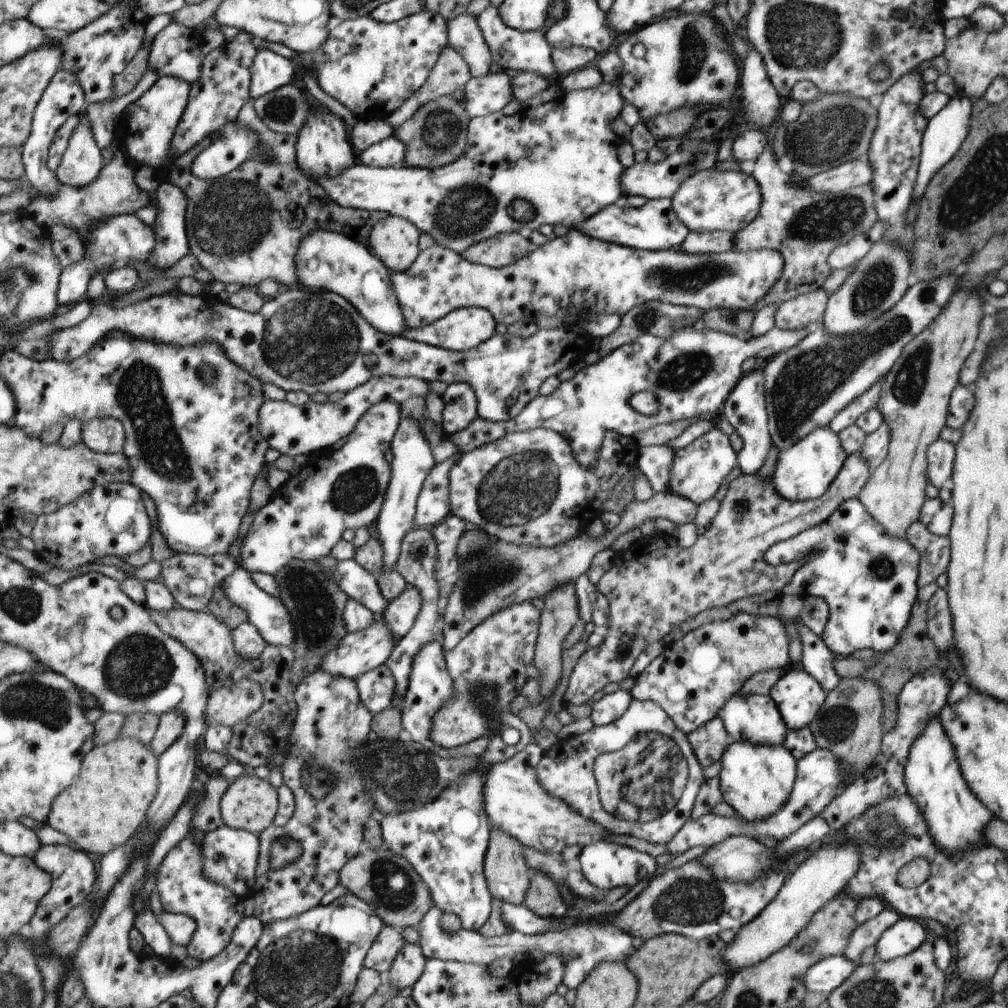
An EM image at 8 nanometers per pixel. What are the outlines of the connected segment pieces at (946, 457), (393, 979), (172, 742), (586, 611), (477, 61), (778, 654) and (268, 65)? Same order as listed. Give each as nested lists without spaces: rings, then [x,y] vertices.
[[[937,439],[927,447],[927,480],[935,488],[949,485],[953,466],[954,445],[950,441]]]
[[[405,943],[399,951],[397,958],[394,960],[393,966],[389,973],[385,976],[385,980],[397,988],[401,992],[408,992],[415,984],[415,981],[425,966],[426,959],[417,945]]]
[[[173,710],[166,715],[160,716],[160,725],[151,748],[155,754],[160,757],[169,748],[182,743],[185,737],[186,716],[181,712]]]
[[[583,573],[573,584],[575,600],[577,600],[577,616],[579,622],[594,624],[596,630],[604,630],[607,626],[607,598],[603,596],[596,586],[593,586]]]
[[[465,12],[455,19],[446,21],[446,27],[446,46],[455,50],[463,58],[471,77],[485,76],[492,60],[477,26],[476,18]]]
[[[745,611],[737,612],[727,620],[712,621],[687,632],[679,640],[665,645],[663,652],[653,658],[643,670],[634,677],[629,690],[632,698],[651,700],[662,708],[675,726],[689,736],[691,731],[701,727],[718,716],[723,704],[740,691],[742,684],[756,672],[764,670],[785,670],[790,666],[788,655],[788,636],[781,620],[776,616],[755,616]]]
[[[271,50],[258,51],[252,67],[250,91],[253,100],[293,82],[296,82],[296,74],[290,58],[279,56]]]

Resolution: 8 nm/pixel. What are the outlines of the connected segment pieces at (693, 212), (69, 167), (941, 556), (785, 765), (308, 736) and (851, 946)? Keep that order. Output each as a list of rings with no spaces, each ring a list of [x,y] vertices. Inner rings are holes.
[[[713,167],[691,172],[682,180],[670,198],[675,216],[686,225],[689,232],[741,230],[757,218],[761,202],[762,193],[759,192],[758,183],[754,177],[742,171],[721,171]]]
[[[86,110],[80,116],[79,128],[75,130],[56,172],[61,183],[75,188],[85,188],[93,184],[101,176],[104,167],[102,148],[95,140]]]
[[[918,520],[910,524],[904,537],[921,556],[918,563],[918,588],[931,584],[949,562],[949,540],[931,534]]]
[[[729,742],[719,770],[719,792],[725,801],[742,820],[753,822],[763,820],[790,799],[791,789],[794,787],[795,776],[798,775],[798,762],[786,748],[781,746],[761,746],[749,742]]]
[[[322,668],[306,676],[296,687],[294,698],[297,702],[297,718],[294,719],[293,731],[289,738],[289,756],[285,758],[281,772],[283,783],[291,790],[296,798],[296,807],[291,820],[285,826],[272,826],[260,834],[261,853],[258,862],[258,884],[253,897],[255,907],[253,914],[263,922],[264,925],[279,920],[287,920],[294,916],[301,916],[312,908],[322,904],[323,897],[331,892],[340,883],[341,871],[347,862],[357,855],[364,848],[362,835],[365,834],[367,816],[373,810],[373,798],[367,790],[367,776],[361,772],[361,764],[353,760],[353,754],[357,748],[367,744],[369,736],[369,720],[373,714],[366,708],[366,705],[359,700],[358,689],[354,680],[333,676]],[[313,766],[319,766],[327,770],[335,780],[335,788],[325,800],[317,800],[311,796],[311,792],[303,786],[303,772],[311,770]],[[283,836],[289,836],[297,840],[303,848],[303,856],[289,864],[287,868],[273,868],[271,862],[271,848],[275,840]]]
[[[885,906],[877,916],[862,922],[855,928],[851,935],[850,943],[843,950],[842,956],[845,956],[847,960],[851,960],[853,964],[858,964],[861,952],[865,948],[869,948],[869,946],[874,946],[881,933],[893,926],[899,920],[899,917],[900,915],[895,910]]]

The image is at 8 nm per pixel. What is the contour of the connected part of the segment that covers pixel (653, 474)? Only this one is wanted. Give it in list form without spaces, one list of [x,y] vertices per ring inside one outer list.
[[[667,444],[641,447],[641,452],[636,458],[636,466],[638,471],[643,473],[654,493],[668,488],[673,456],[675,449]]]

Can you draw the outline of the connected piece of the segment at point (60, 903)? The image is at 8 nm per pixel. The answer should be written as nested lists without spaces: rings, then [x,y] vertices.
[[[43,844],[34,854],[33,859],[45,872],[49,872],[51,878],[53,878],[51,890],[39,903],[38,911],[30,922],[33,932],[32,939],[35,942],[45,942],[47,934],[55,926],[59,926],[75,907],[90,900],[93,887],[97,884],[98,872],[95,870],[95,862],[87,856],[85,851],[76,849],[72,844]]]

